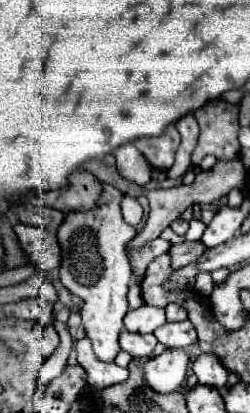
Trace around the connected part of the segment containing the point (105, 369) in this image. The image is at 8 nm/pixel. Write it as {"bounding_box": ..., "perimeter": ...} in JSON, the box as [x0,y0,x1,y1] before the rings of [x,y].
{"bounding_box":[78,340,129,390],"perimeter":[[[82,340],[78,344],[78,360],[80,360],[80,354],[84,354],[84,370],[86,370],[86,382],[98,390],[106,388],[106,386],[112,386],[116,382],[124,382],[129,376],[128,368],[122,368],[116,366],[114,362],[106,364],[106,362],[100,362],[94,352],[92,352],[92,346],[90,346],[90,340]]]}

